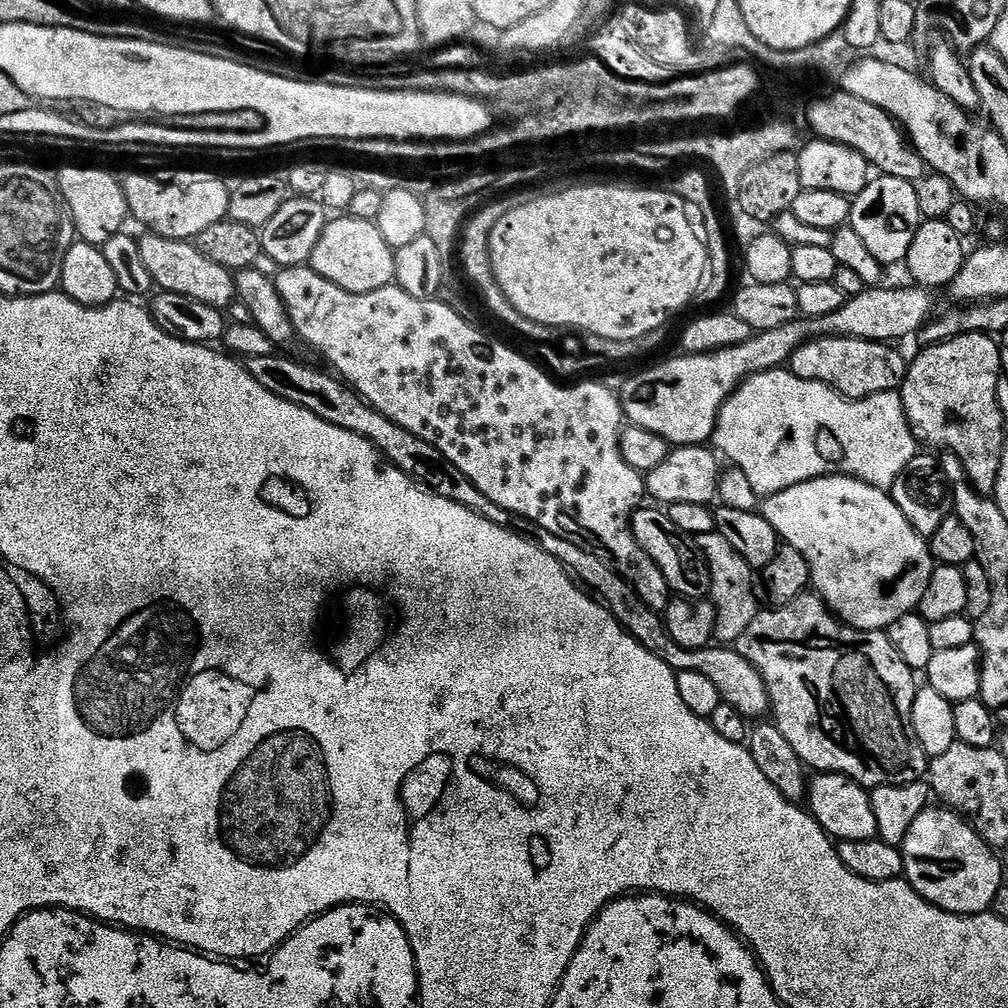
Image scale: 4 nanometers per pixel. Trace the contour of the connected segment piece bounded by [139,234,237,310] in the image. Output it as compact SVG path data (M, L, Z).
M151 234L141 235L139 242L146 270L150 270L150 278L157 289L186 294L206 306L221 310L227 309L227 304L237 299L235 275L218 262L206 258L206 254L195 243Z

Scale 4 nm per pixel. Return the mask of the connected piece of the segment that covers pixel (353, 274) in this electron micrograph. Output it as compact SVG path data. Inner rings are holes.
M344 214L325 223L322 238L318 238L318 246L314 246L310 266L315 272L322 274L322 278L334 282L334 286L342 286L342 290L366 294L395 281L395 261L394 249L388 245L386 238L382 238L382 230L378 230L375 222Z

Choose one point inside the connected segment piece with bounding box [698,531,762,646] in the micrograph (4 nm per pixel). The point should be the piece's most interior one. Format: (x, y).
(733, 595)

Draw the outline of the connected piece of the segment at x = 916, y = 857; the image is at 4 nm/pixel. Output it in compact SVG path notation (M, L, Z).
M929 806L925 812L918 814L910 834L906 834L902 845L904 853L904 876L908 885L923 900L928 900L935 908L943 912L953 912L959 916L978 916L987 913L994 902L994 894L1005 883L1004 868L1000 865L997 853L981 836L968 825L962 816L943 806Z

